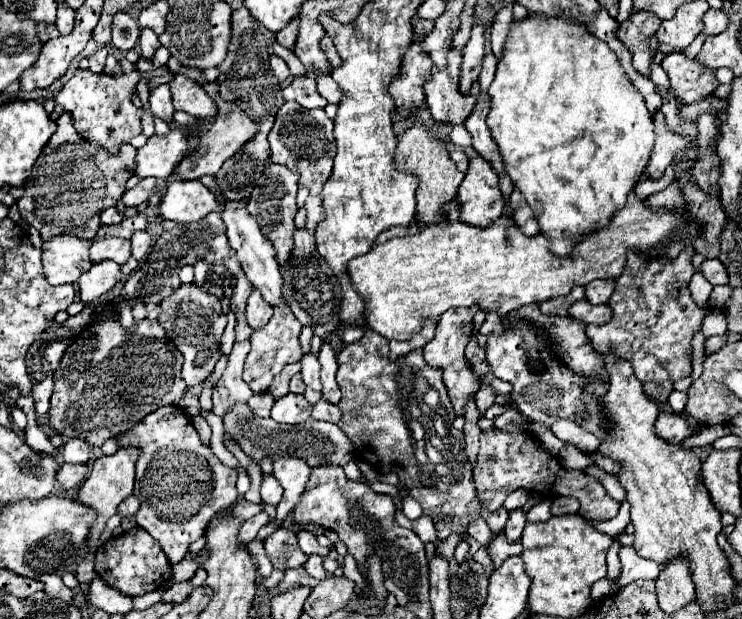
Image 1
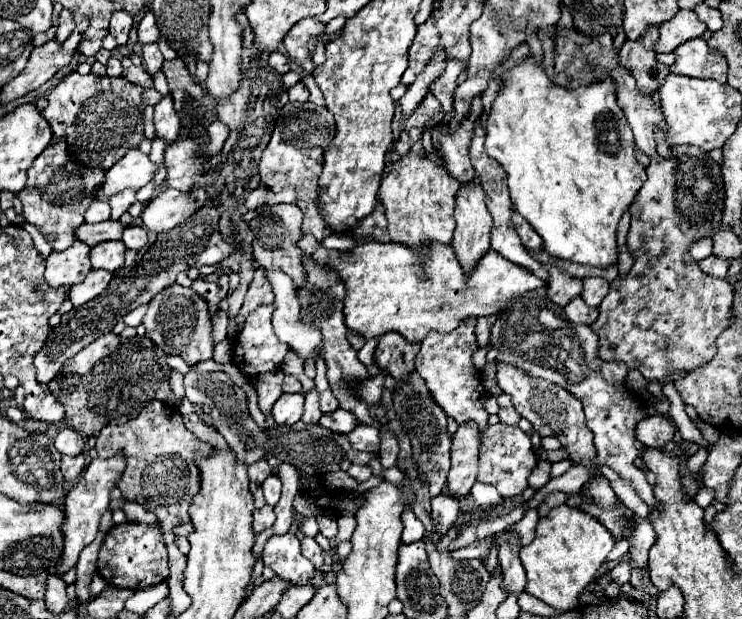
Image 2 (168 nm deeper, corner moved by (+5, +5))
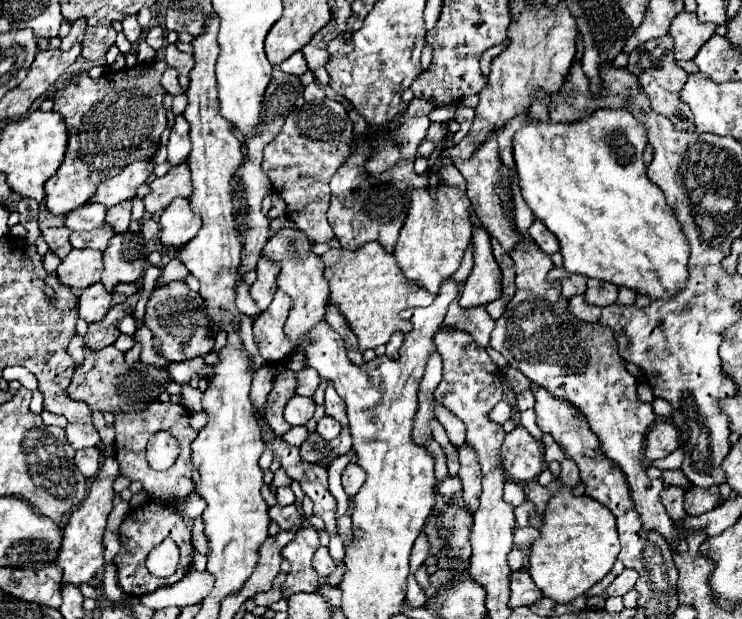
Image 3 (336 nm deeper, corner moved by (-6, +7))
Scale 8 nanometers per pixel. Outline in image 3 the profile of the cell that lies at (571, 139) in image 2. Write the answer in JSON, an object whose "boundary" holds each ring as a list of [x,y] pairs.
{"boundary":[[[598,109],[592,115],[580,119],[578,123],[572,125],[552,125],[552,123],[528,123],[526,127],[522,127],[516,135],[514,135],[514,161],[516,161],[516,169],[520,175],[520,187],[522,187],[522,197],[526,199],[528,207],[534,211],[536,219],[540,219],[560,241],[560,253],[564,257],[564,269],[568,273],[578,273],[584,277],[592,277],[592,279],[602,279],[608,283],[614,283],[616,287],[628,287],[636,293],[648,295],[652,301],[656,299],[672,299],[676,297],[676,293],[680,293],[686,285],[688,279],[688,257],[690,257],[690,245],[688,245],[688,237],[684,235],[674,211],[668,207],[666,197],[662,193],[662,189],[652,183],[646,175],[646,165],[644,165],[644,149],[648,145],[648,137],[644,133],[644,127],[636,121],[636,117],[632,113],[628,113],[626,109]]]}

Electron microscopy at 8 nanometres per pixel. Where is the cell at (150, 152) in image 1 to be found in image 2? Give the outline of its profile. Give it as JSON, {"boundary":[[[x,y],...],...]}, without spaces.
{"boundary":[[[135,147],[133,151],[125,153],[125,159],[119,159],[107,171],[107,179],[105,179],[103,187],[99,189],[99,197],[107,199],[127,187],[139,189],[155,177],[157,169],[159,167],[149,159],[149,155],[145,155],[141,149]]]}

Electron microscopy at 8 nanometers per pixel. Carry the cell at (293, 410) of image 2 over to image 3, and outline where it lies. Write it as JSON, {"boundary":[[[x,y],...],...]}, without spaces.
{"boundary":[[[294,395],[284,409],[284,417],[290,425],[306,425],[316,411],[316,403],[312,397],[302,397]]]}

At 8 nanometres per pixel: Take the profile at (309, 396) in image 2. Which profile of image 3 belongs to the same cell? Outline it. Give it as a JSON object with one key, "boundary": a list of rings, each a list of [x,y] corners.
{"boundary":[[[322,417],[322,419],[318,421],[318,435],[320,435],[326,443],[332,441],[334,437],[338,437],[338,435],[340,435],[340,429],[342,429],[342,425],[338,425],[336,419],[332,419],[332,417]]]}

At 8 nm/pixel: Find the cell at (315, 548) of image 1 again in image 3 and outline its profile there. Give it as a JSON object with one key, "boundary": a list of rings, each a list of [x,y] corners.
{"boundary":[[[320,547],[320,549],[314,553],[314,569],[316,569],[316,573],[318,573],[320,577],[328,577],[328,575],[334,573],[336,563],[334,563],[334,559],[330,557],[330,553],[328,553],[326,547]]]}

